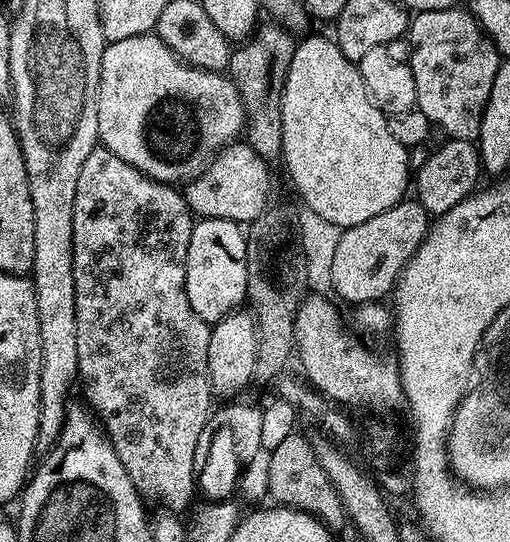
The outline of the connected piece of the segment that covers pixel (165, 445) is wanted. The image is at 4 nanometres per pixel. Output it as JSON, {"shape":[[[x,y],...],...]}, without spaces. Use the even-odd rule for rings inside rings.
{"shape":[[[97,147],[90,151],[90,155],[86,155],[86,163],[82,163],[82,172],[78,174],[78,191],[74,195],[72,232],[72,270],[78,319],[78,381],[81,386],[84,384],[83,400],[87,408],[98,418],[118,459],[122,459],[122,467],[126,467],[126,475],[130,475],[141,498],[149,502],[164,501],[163,508],[168,511],[181,511],[180,509],[186,508],[188,504],[193,504],[192,493],[194,495],[197,492],[198,472],[194,463],[194,449],[198,435],[210,423],[210,414],[214,409],[214,394],[208,378],[210,325],[198,315],[194,315],[194,307],[190,307],[190,299],[186,299],[186,251],[190,247],[193,224],[193,211],[179,188],[150,179],[142,171],[130,167],[126,159],[118,159],[118,155],[114,155],[114,151],[109,149]]]}

